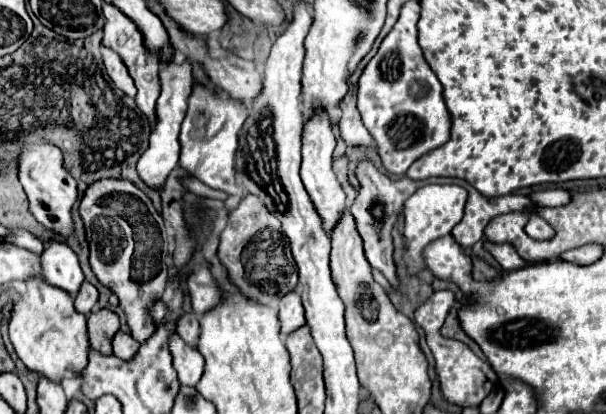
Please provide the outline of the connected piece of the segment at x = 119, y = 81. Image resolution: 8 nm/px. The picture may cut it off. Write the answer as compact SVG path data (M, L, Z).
M102 47L102 57L104 57L106 73L112 79L112 83L122 93L126 93L128 97L134 97L136 95L136 87L134 87L128 71L126 71L126 65L122 63L122 59L118 59L118 55L114 55L114 51L106 51L106 47Z

